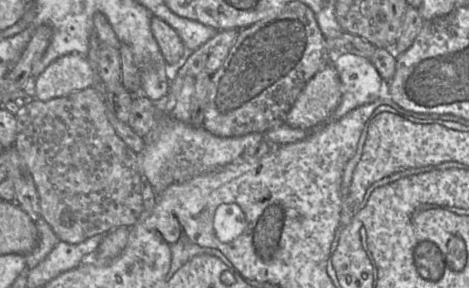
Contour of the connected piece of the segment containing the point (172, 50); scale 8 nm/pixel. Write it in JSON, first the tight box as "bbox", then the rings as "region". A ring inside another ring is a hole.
{"bbox":[151,16,185,66],"region":[[[156,16],[151,18],[151,29],[167,65],[179,66],[185,54],[185,46],[175,29]]]}

